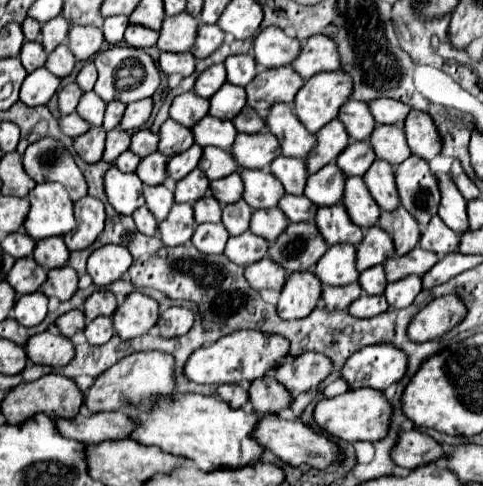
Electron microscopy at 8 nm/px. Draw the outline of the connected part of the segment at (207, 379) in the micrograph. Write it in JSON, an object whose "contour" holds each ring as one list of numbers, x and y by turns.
{"contour":[[241,329,221,337,211,345,197,349,185,365,185,375,195,383,205,385,225,385,241,381,251,383,255,379,263,379,269,371,275,371,275,367,287,357,289,357,289,341,285,337,253,329]]}

